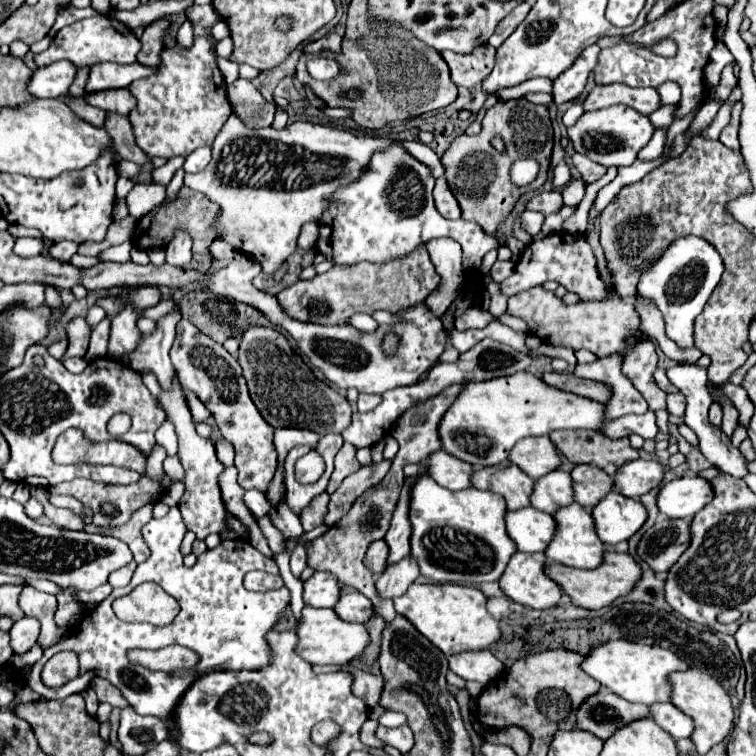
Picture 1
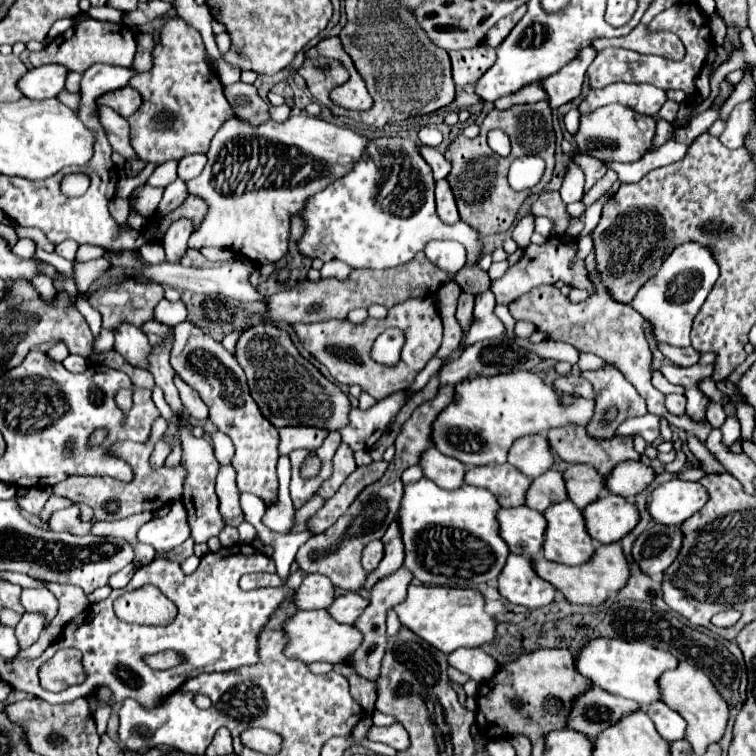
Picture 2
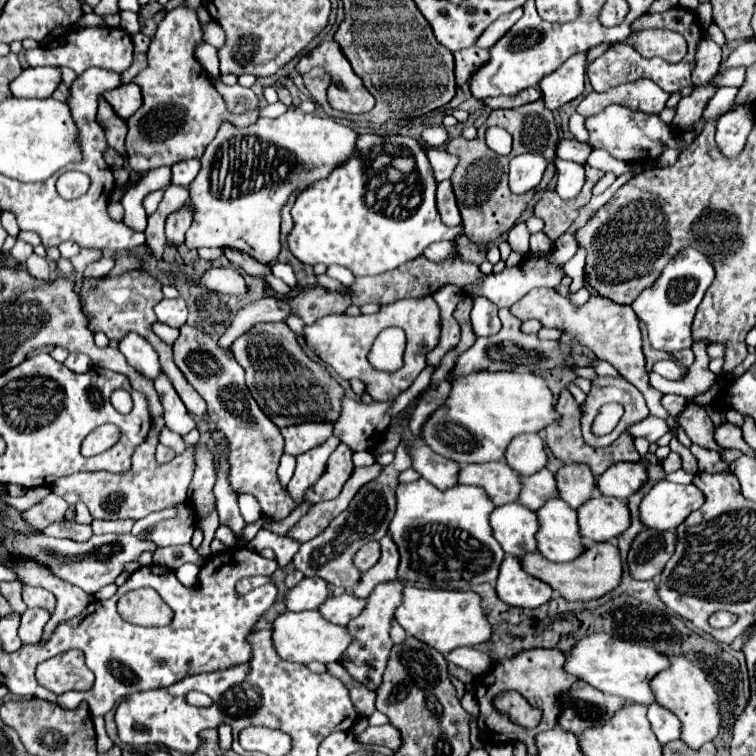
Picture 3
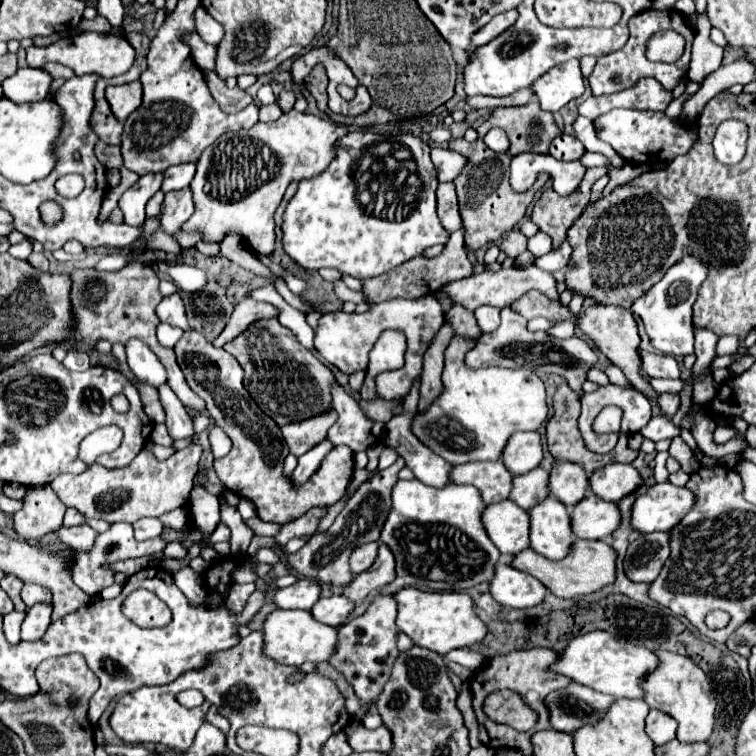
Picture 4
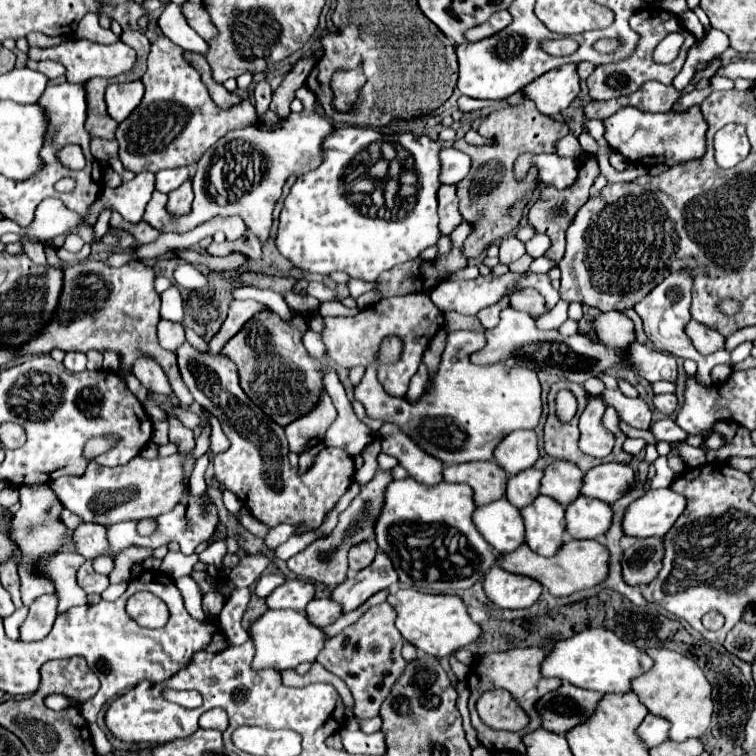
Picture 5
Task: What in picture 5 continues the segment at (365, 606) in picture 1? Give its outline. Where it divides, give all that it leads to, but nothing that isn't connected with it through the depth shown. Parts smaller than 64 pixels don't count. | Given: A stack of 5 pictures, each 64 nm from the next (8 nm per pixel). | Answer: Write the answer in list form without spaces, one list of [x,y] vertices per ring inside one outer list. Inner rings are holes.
[[[326,598],[326,600],[312,600],[306,606],[308,622],[314,624],[314,626],[320,626],[320,628],[332,624],[340,614],[342,614],[340,606],[334,600],[330,600],[330,598]]]

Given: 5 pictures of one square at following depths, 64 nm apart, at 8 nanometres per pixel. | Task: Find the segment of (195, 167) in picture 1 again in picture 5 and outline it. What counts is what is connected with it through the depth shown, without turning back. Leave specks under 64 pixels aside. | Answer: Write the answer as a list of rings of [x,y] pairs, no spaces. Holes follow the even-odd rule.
[[[172,168],[156,172],[155,189],[168,194],[191,177],[190,168]]]

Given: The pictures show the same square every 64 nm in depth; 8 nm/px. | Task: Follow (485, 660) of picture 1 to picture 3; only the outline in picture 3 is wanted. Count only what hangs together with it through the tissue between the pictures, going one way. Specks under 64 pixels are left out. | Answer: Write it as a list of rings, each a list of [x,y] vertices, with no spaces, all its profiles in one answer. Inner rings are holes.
[[[458,648],[458,650],[452,650],[446,656],[446,660],[452,662],[452,664],[458,664],[462,668],[466,668],[474,676],[480,676],[480,674],[488,672],[488,668],[492,666],[490,656],[484,654],[484,652],[480,652],[480,650],[476,650],[476,648]]]

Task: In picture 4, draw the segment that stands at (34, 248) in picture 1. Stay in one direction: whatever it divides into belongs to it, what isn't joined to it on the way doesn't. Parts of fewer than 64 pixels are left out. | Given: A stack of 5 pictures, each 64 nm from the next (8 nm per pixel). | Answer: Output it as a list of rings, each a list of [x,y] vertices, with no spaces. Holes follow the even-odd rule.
[[[20,242],[20,244],[14,244],[14,246],[10,246],[10,250],[8,250],[14,258],[28,258],[30,256],[30,252],[32,252],[32,244],[30,242]]]

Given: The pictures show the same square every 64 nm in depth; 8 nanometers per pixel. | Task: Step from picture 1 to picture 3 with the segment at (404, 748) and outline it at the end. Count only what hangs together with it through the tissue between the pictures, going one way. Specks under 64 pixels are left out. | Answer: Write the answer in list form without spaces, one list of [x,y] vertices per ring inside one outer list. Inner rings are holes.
[[[392,724],[376,726],[376,728],[366,728],[362,734],[354,738],[358,744],[376,744],[376,746],[386,746],[390,750],[396,750],[400,746],[400,732]]]

